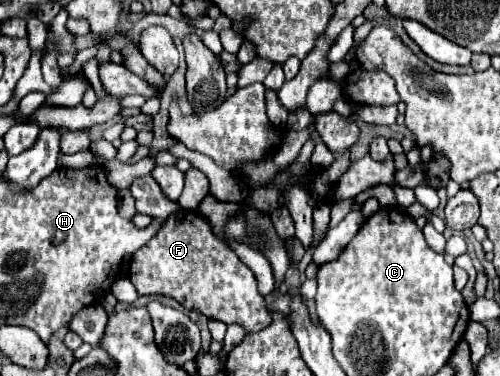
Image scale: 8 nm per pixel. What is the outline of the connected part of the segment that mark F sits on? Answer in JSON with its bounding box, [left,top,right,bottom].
[128,210,272,332]

